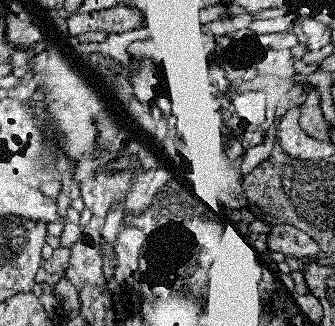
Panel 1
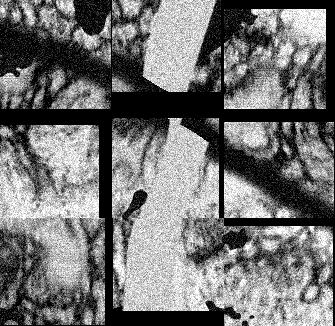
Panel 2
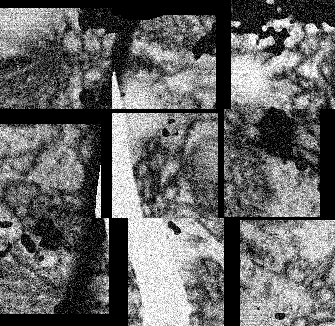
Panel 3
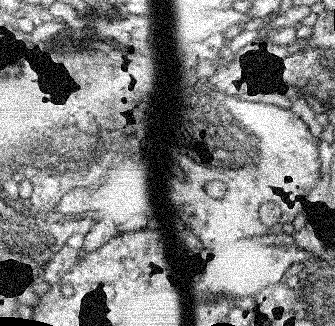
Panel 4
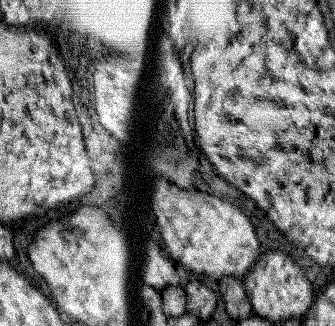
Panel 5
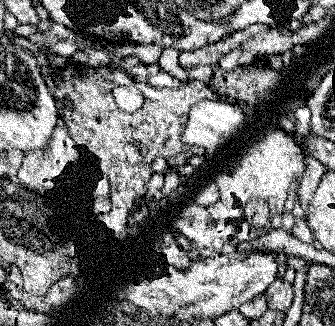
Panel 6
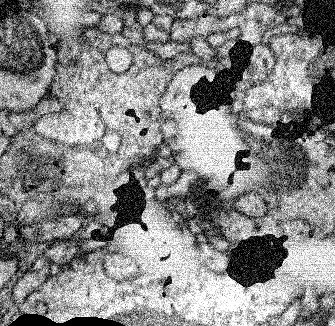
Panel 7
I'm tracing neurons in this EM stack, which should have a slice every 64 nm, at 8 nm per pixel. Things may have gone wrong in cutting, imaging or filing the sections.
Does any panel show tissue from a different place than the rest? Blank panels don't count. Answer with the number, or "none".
5

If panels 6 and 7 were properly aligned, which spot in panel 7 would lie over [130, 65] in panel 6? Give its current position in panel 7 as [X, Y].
[123, 27]

